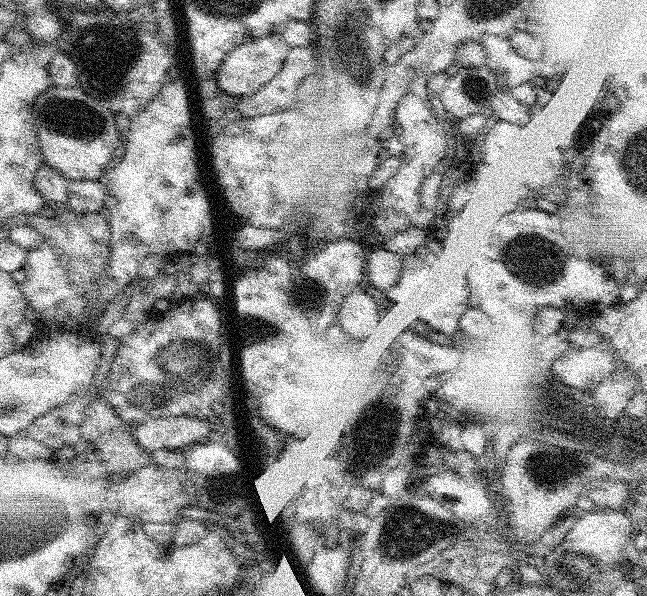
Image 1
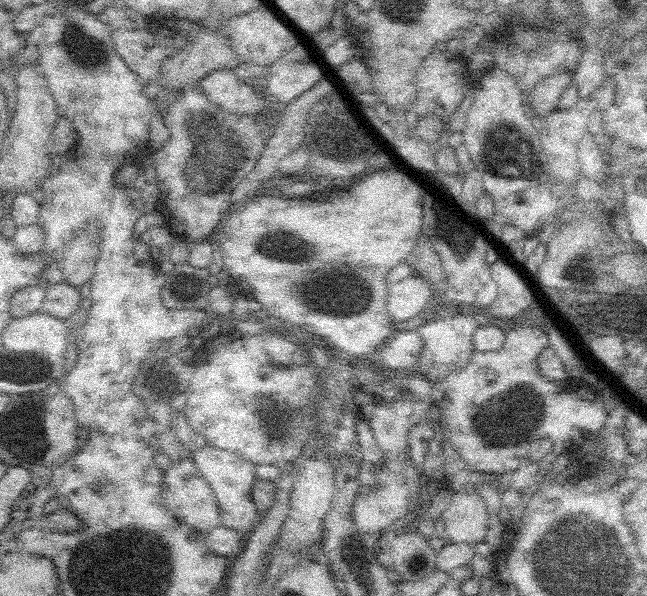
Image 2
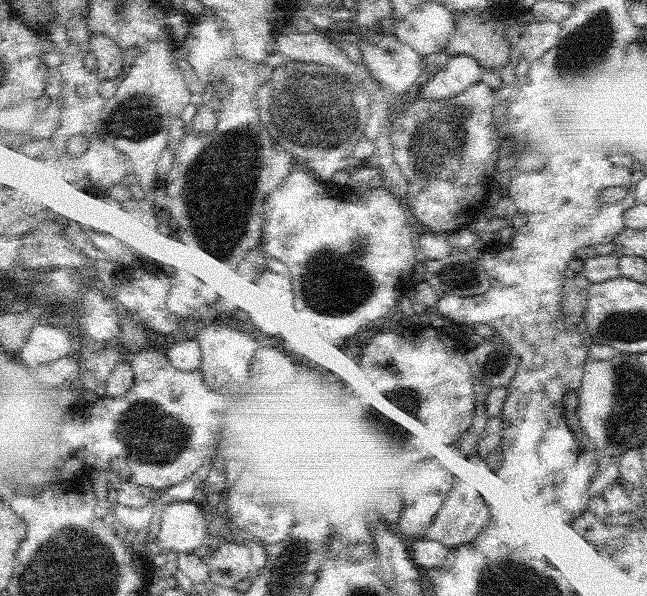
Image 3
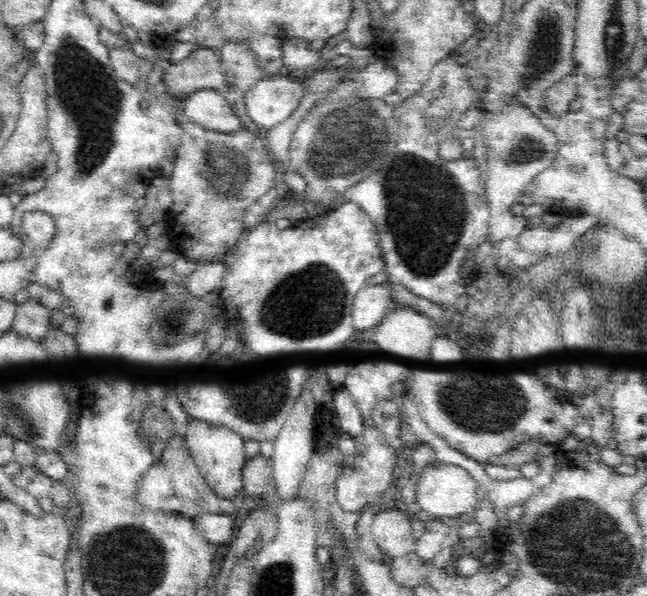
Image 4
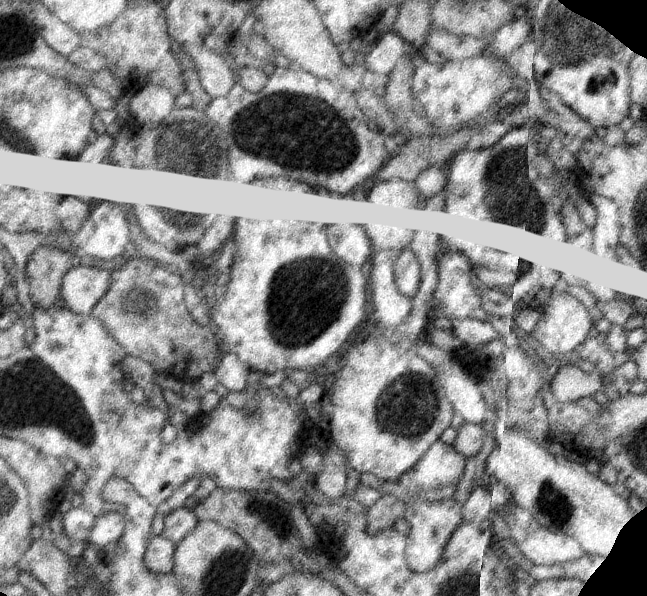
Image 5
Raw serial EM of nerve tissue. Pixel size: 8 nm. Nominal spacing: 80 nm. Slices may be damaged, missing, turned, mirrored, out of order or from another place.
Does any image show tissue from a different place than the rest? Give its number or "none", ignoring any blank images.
none

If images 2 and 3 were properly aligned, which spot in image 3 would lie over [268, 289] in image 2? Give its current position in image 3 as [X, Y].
[377, 286]

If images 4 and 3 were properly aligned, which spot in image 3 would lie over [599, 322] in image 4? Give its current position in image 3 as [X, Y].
[34, 289]

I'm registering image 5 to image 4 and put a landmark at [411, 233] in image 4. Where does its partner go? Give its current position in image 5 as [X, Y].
[308, 151]

